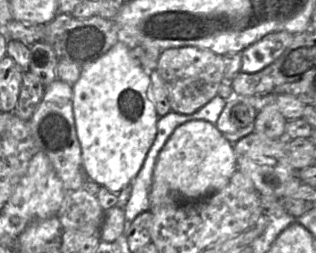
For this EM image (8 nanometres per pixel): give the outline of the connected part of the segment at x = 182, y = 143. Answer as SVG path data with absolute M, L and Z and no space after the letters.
M191 120L178 126L161 149L153 172L149 193L151 206L179 205L210 196L224 188L237 170L233 143L229 142L216 125L206 120Z

